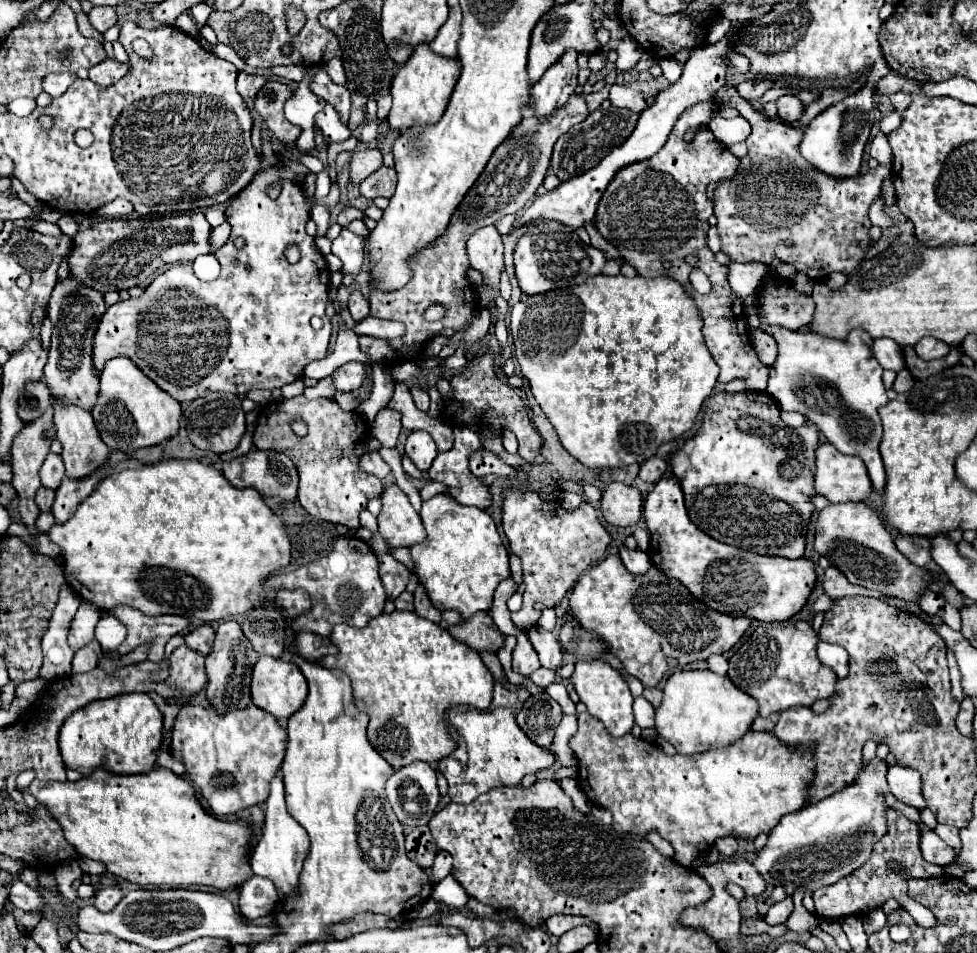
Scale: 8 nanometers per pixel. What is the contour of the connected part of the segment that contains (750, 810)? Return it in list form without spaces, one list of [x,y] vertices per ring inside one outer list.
[[[580,713],[578,715],[578,731],[576,735],[568,741],[570,749],[574,751],[576,759],[578,759],[578,785],[580,789],[588,795],[588,799],[592,803],[598,803],[606,809],[612,811],[614,815],[614,823],[612,827],[618,831],[618,833],[634,833],[634,835],[640,835],[640,837],[646,837],[650,831],[658,831],[666,841],[672,843],[676,855],[674,859],[684,865],[684,867],[690,867],[692,861],[700,855],[702,849],[706,847],[712,847],[714,841],[718,837],[724,837],[724,835],[732,835],[736,839],[746,839],[746,841],[754,841],[760,833],[770,833],[778,821],[782,819],[782,815],[786,813],[792,813],[792,811],[800,811],[804,805],[806,805],[806,785],[810,785],[810,781],[814,781],[814,759],[810,757],[810,749],[790,749],[788,745],[782,745],[782,741],[778,741],[772,733],[758,733],[758,731],[748,731],[742,739],[738,739],[736,743],[732,745],[726,745],[726,747],[718,747],[718,749],[710,749],[710,751],[704,751],[704,753],[696,753],[696,755],[666,755],[656,743],[648,743],[646,739],[642,737],[634,737],[632,733],[626,733],[624,737],[618,737],[614,739],[606,729],[604,725],[594,719],[590,713]]]

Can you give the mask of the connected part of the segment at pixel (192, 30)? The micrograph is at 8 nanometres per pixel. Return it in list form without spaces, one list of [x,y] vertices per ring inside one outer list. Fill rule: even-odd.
[[[182,13],[178,19],[176,19],[176,23],[174,23],[178,29],[182,29],[184,33],[190,33],[194,39],[196,39],[196,33],[200,33],[200,27],[196,25],[196,21],[190,17],[190,15],[186,15],[186,13]]]

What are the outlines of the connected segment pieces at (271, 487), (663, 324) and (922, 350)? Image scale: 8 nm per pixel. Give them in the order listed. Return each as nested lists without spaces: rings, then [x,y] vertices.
[[[252,449],[246,457],[226,461],[224,467],[222,467],[222,473],[234,487],[240,487],[240,489],[242,487],[254,487],[260,495],[274,497],[274,499],[280,499],[280,501],[290,501],[290,499],[296,497],[298,471],[296,471],[294,463],[284,453]]]
[[[594,275],[590,281],[570,287],[570,289],[554,289],[546,291],[542,295],[526,297],[524,301],[516,303],[510,313],[510,333],[514,339],[514,355],[520,363],[522,375],[530,381],[532,395],[548,421],[554,425],[560,443],[570,455],[574,455],[582,465],[592,467],[592,469],[614,469],[614,467],[626,467],[632,463],[644,463],[652,455],[656,455],[656,449],[666,443],[674,441],[686,433],[692,431],[694,421],[700,413],[700,407],[706,397],[710,397],[714,383],[718,379],[718,365],[710,357],[710,351],[706,349],[704,335],[702,335],[702,317],[698,313],[698,307],[694,305],[694,299],[684,287],[674,281],[672,277],[654,277],[654,279],[644,279],[636,275],[634,279],[628,279],[624,275]]]
[[[924,337],[924,339],[920,339],[920,341],[914,345],[914,349],[916,349],[916,353],[918,353],[920,359],[932,361],[932,359],[940,359],[940,357],[948,355],[950,345],[944,343],[944,341],[938,341],[938,339],[934,339],[934,337]]]

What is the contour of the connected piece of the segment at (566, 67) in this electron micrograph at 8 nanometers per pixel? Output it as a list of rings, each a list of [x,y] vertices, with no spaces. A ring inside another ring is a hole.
[[[566,49],[566,53],[550,67],[542,79],[532,87],[532,101],[536,105],[536,113],[546,117],[554,109],[562,107],[576,89],[578,77],[578,55],[574,49]]]

